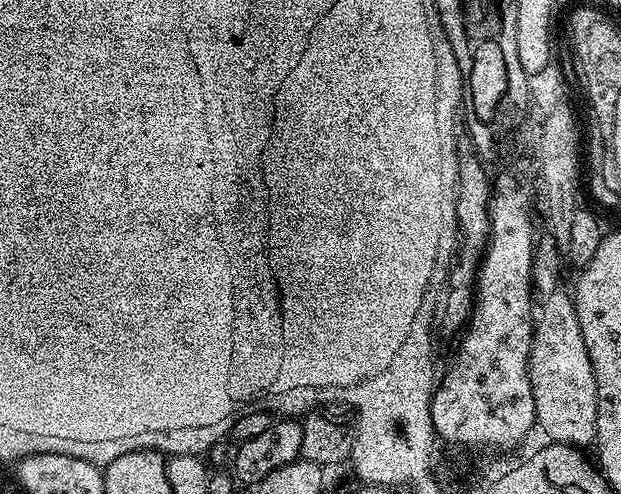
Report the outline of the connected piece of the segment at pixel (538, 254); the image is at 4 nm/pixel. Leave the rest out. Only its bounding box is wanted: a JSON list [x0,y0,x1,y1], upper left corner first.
[530,241,598,448]

